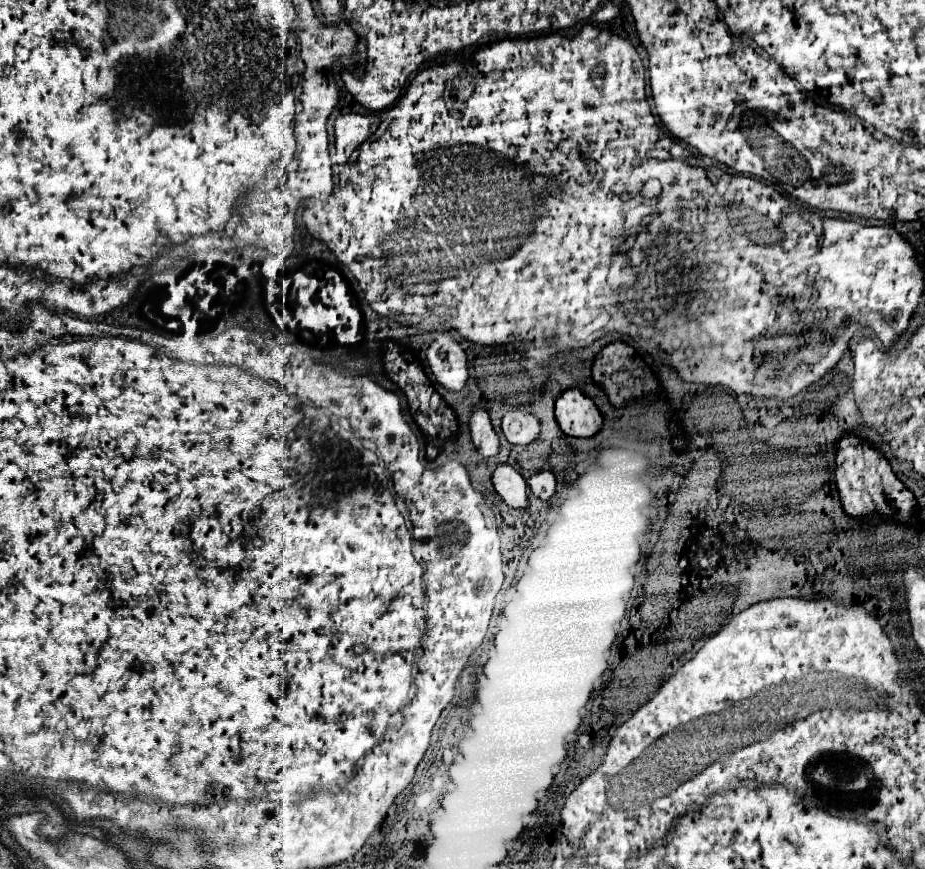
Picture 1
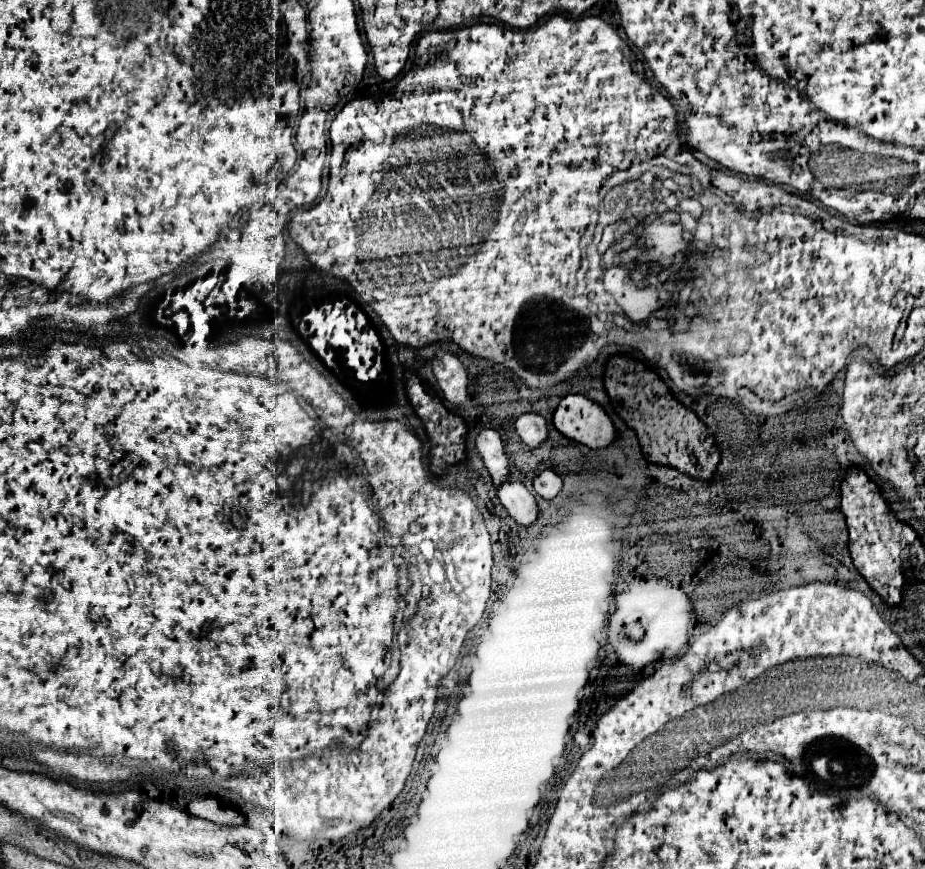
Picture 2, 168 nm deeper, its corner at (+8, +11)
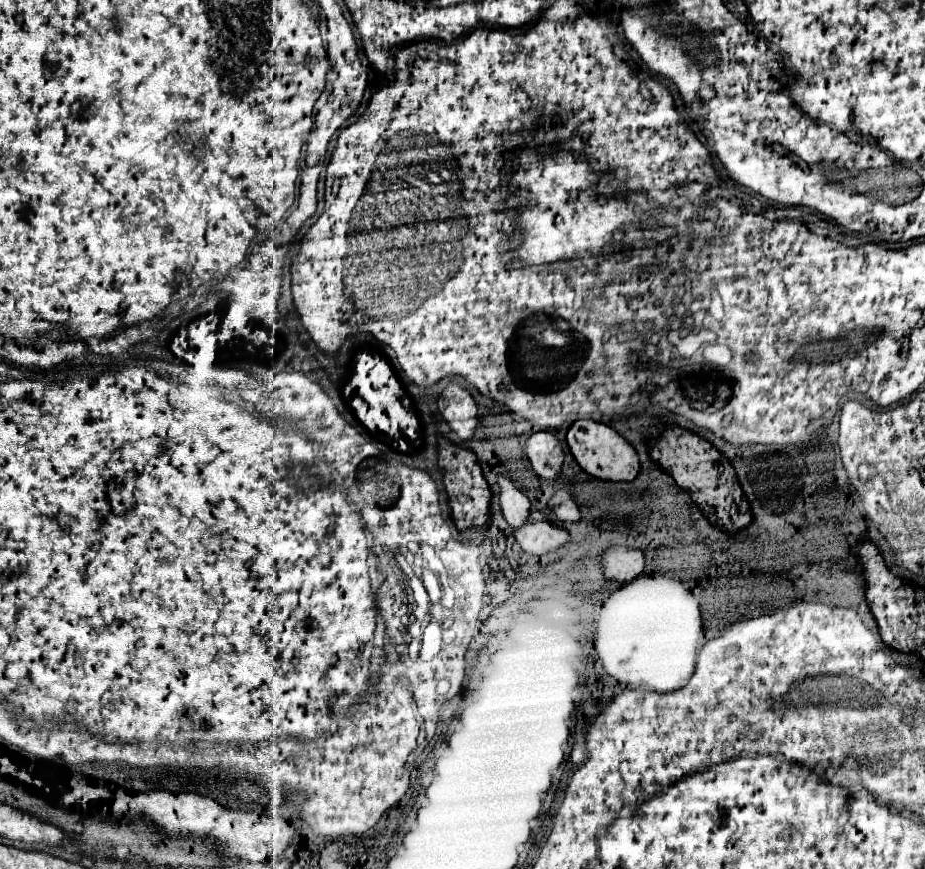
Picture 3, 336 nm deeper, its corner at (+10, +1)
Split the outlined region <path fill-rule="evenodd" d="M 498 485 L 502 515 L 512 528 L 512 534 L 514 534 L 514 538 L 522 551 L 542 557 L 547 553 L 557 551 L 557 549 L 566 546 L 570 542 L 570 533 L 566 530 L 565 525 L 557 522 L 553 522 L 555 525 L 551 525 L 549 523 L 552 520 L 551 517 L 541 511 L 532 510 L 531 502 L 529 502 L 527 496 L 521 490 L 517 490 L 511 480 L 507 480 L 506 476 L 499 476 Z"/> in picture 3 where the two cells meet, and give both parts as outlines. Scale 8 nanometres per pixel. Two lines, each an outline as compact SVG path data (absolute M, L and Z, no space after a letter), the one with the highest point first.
M499 476L498 485L500 488L500 502L502 515L510 528L518 529L523 527L532 511L531 502L521 490L514 487L511 480L506 476Z
M532 510L526 524L518 529L512 528L512 534L521 550L537 557L553 553L570 542L570 533L565 525L549 521L545 513Z

